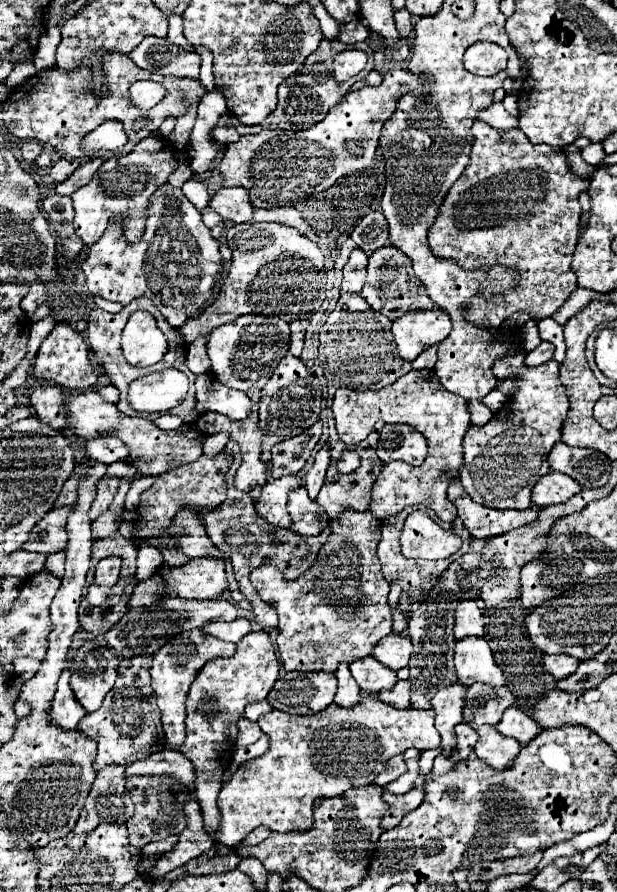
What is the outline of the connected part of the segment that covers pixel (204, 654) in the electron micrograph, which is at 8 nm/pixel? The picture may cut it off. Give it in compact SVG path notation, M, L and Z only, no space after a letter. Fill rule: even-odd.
M188 630L188 632L178 634L176 638L172 638L168 644L164 644L154 654L150 674L152 674L152 688L156 692L158 708L162 712L162 724L164 724L164 732L166 732L166 748L178 750L184 744L184 738L186 738L186 728L184 728L186 706L184 706L184 702L186 702L186 696L190 690L190 684L194 682L200 668L218 656L230 658L230 656L234 656L234 652L236 652L236 644L222 642L214 636L206 636L200 630Z

